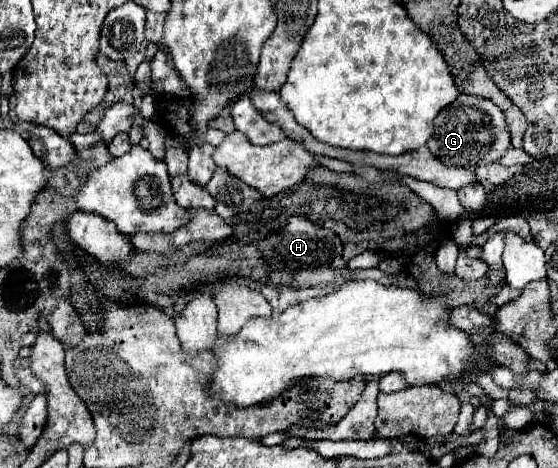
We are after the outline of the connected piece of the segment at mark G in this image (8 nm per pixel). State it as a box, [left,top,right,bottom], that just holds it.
[427,94,511,168]

